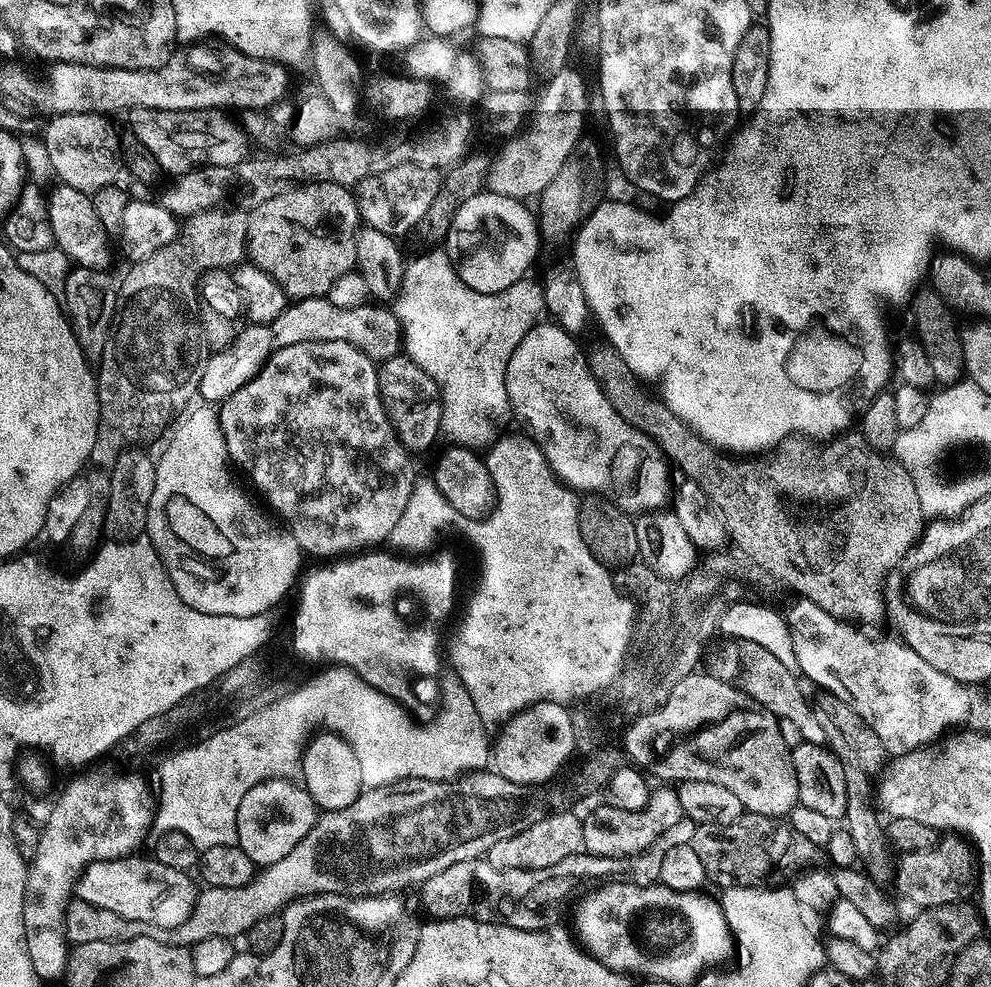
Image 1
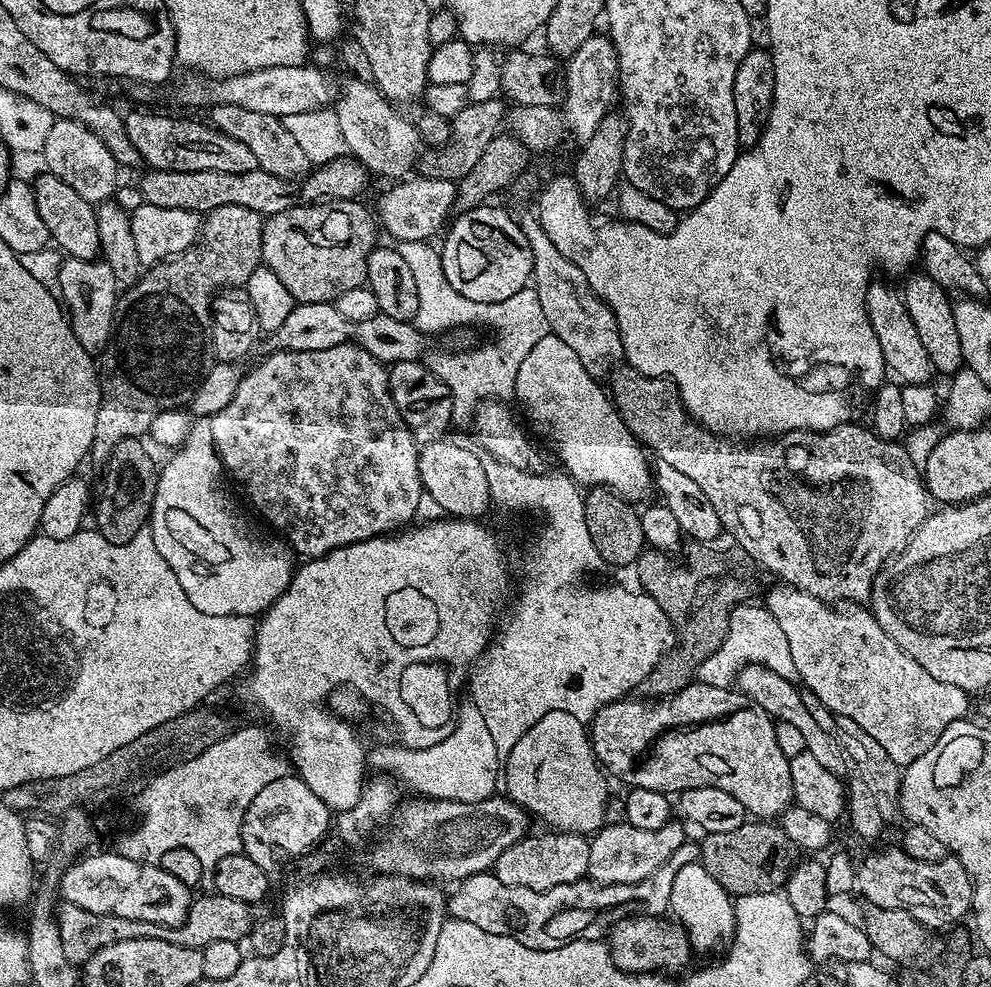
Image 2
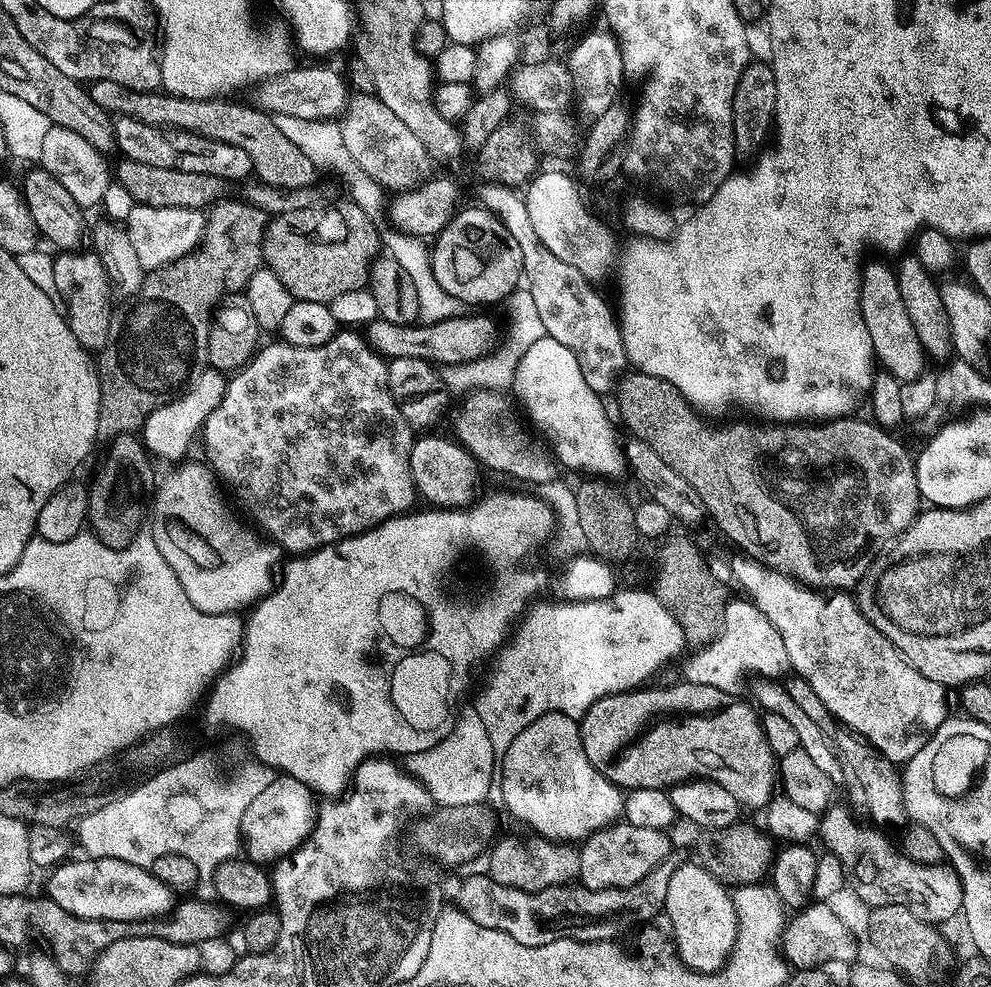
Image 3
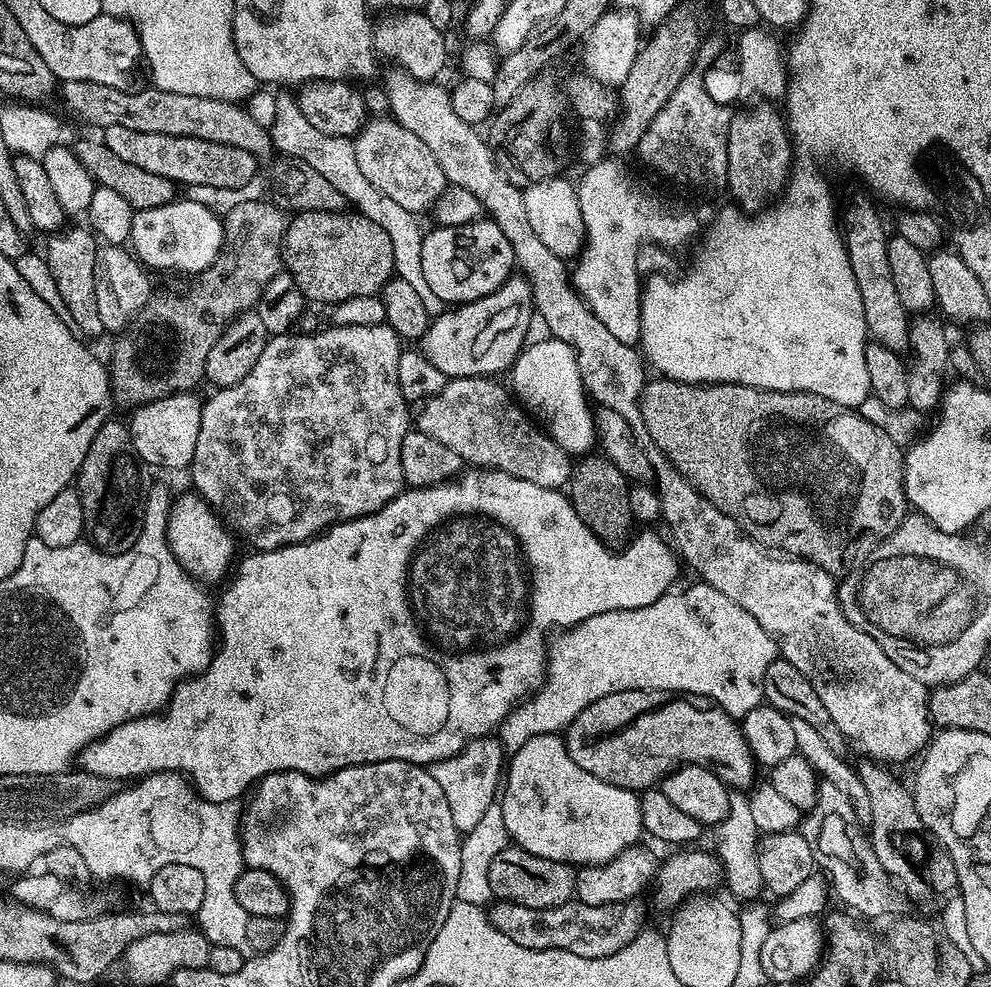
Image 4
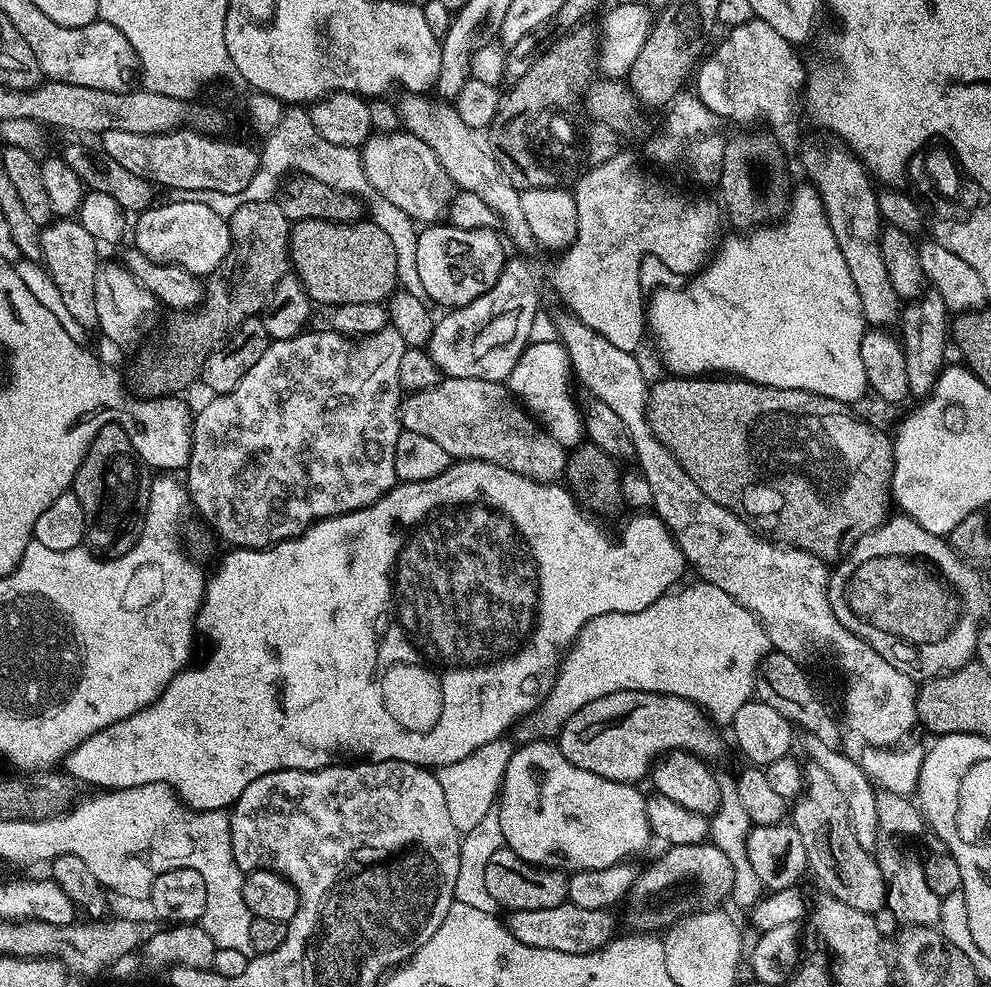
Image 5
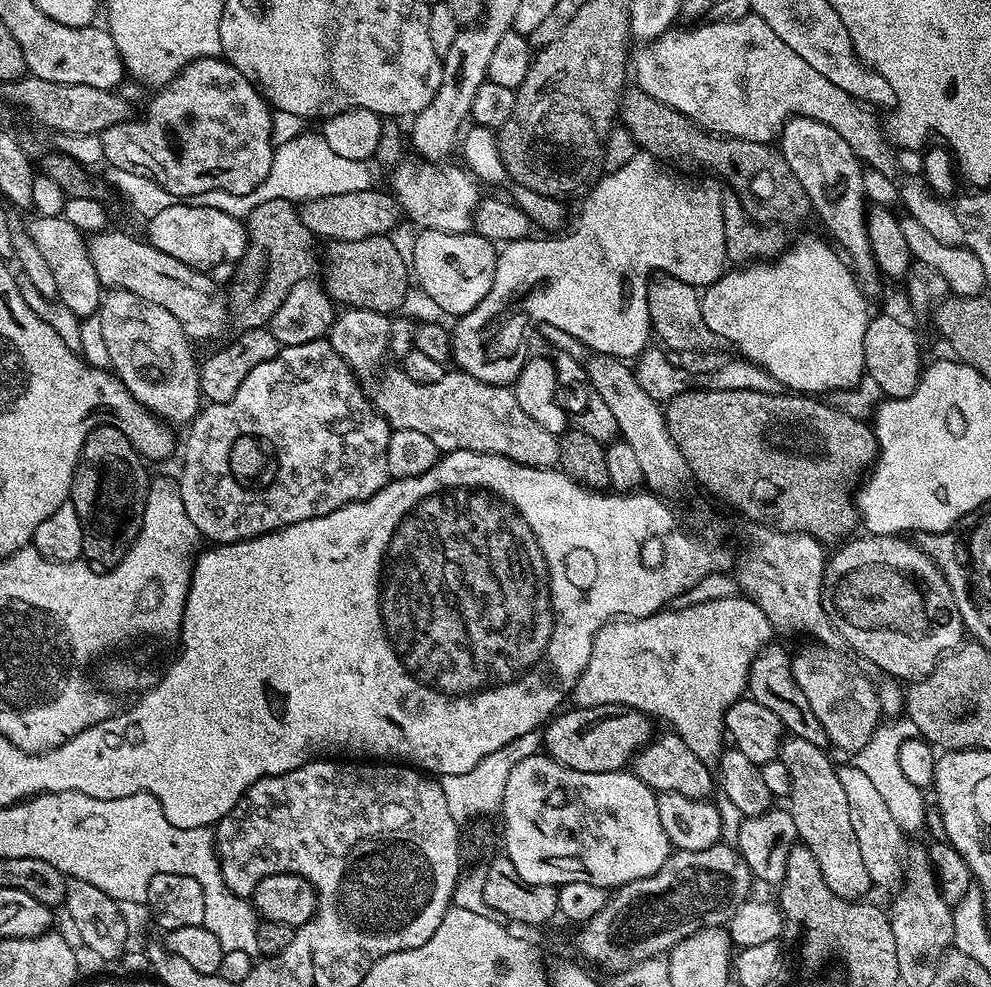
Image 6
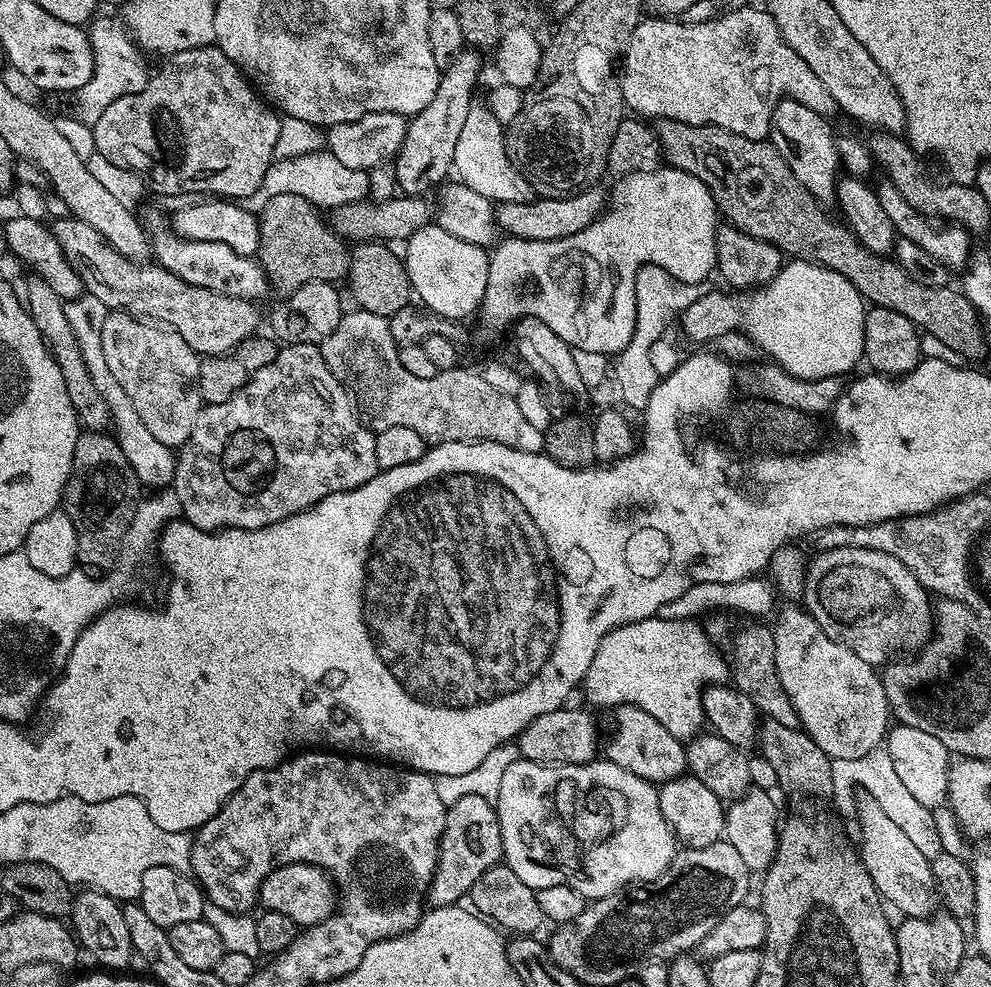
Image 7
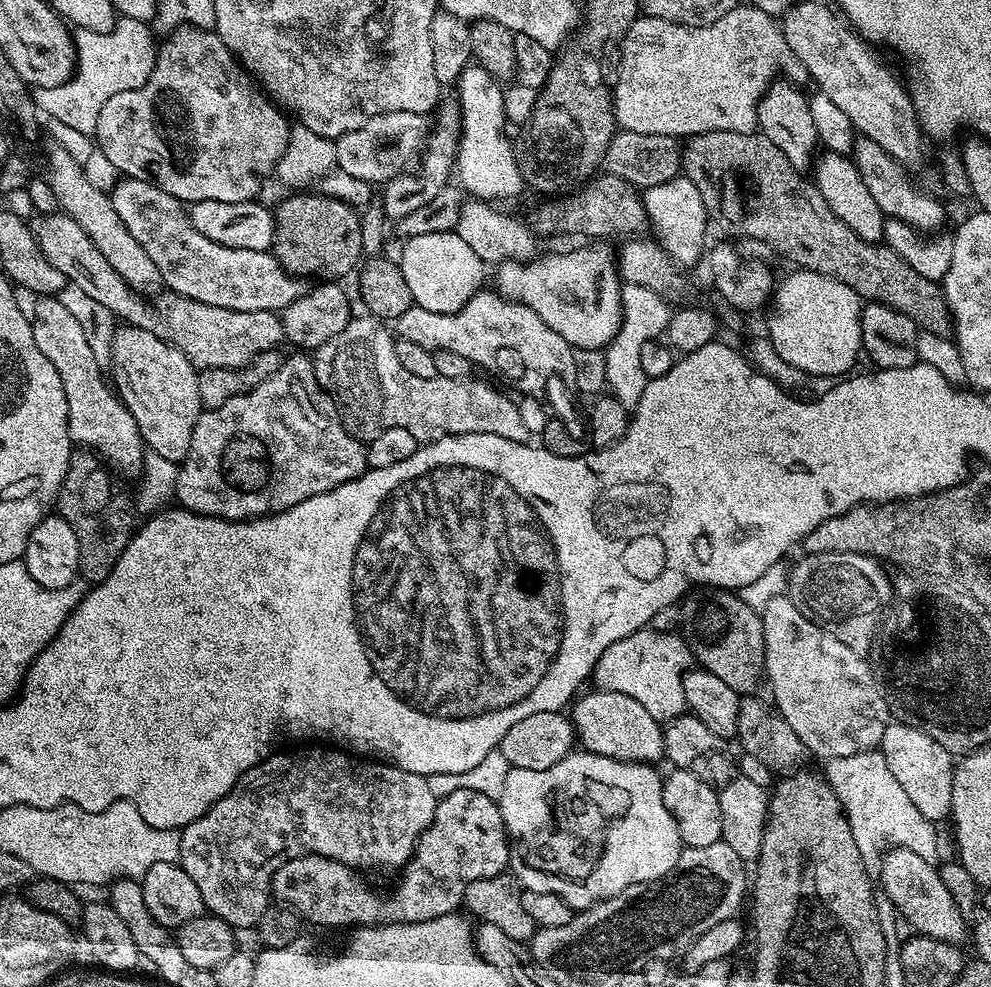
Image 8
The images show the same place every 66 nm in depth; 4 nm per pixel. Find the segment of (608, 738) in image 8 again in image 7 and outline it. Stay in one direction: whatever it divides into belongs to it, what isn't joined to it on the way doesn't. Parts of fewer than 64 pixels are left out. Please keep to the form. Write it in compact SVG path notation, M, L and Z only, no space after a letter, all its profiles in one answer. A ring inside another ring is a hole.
M622 704L611 713L612 720L616 723L616 733L608 740L608 745L603 745L602 752L614 766L622 766L622 770L630 770L630 774L638 774L638 778L648 780L657 786L667 780L676 780L688 772L685 745L658 718L653 718L633 704Z

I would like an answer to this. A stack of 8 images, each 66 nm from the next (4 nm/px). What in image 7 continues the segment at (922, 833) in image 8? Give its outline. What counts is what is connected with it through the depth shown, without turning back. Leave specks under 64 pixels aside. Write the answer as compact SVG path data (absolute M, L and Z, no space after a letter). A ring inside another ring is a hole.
M875 750L866 754L862 758L853 758L849 761L832 760L832 790L831 795L836 796L836 808L842 815L851 817L854 812L854 791L852 787L857 784L860 790L863 790L867 796L874 798L878 806L882 806L882 811L890 818L891 822L918 846L918 851L923 854L927 860L933 860L938 857L940 852L945 851L946 844L940 841L940 832L936 829L936 820L933 809L922 806L918 798L910 795L910 790L898 778L894 771L894 762L890 762L890 754L887 750Z

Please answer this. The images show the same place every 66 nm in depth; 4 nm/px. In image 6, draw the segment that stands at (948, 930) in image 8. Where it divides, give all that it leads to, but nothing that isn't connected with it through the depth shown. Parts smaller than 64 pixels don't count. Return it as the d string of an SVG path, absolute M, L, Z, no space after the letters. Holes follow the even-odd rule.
M848 766L841 767L839 773L842 791L845 792L847 805L850 806L850 821L854 828L854 836L858 840L863 865L866 866L873 885L881 884L884 888L895 889L901 883L902 873L906 867L906 833L898 826L898 822L894 822L894 814L890 814L886 801L870 783L870 778L862 774L862 770Z

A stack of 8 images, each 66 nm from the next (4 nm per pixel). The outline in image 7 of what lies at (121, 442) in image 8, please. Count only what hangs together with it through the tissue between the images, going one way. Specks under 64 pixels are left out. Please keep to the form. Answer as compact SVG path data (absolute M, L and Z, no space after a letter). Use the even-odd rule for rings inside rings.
M37 276L30 277L24 298L28 312L38 330L44 336L49 348L52 349L52 357L58 362L62 374L66 378L66 388L70 394L70 402L76 407L76 415L83 427L88 430L104 430L109 427L110 417L106 405L100 400L98 391L90 380L89 371L82 360L82 353L78 348L78 341L66 318L64 301L55 294L45 280Z

